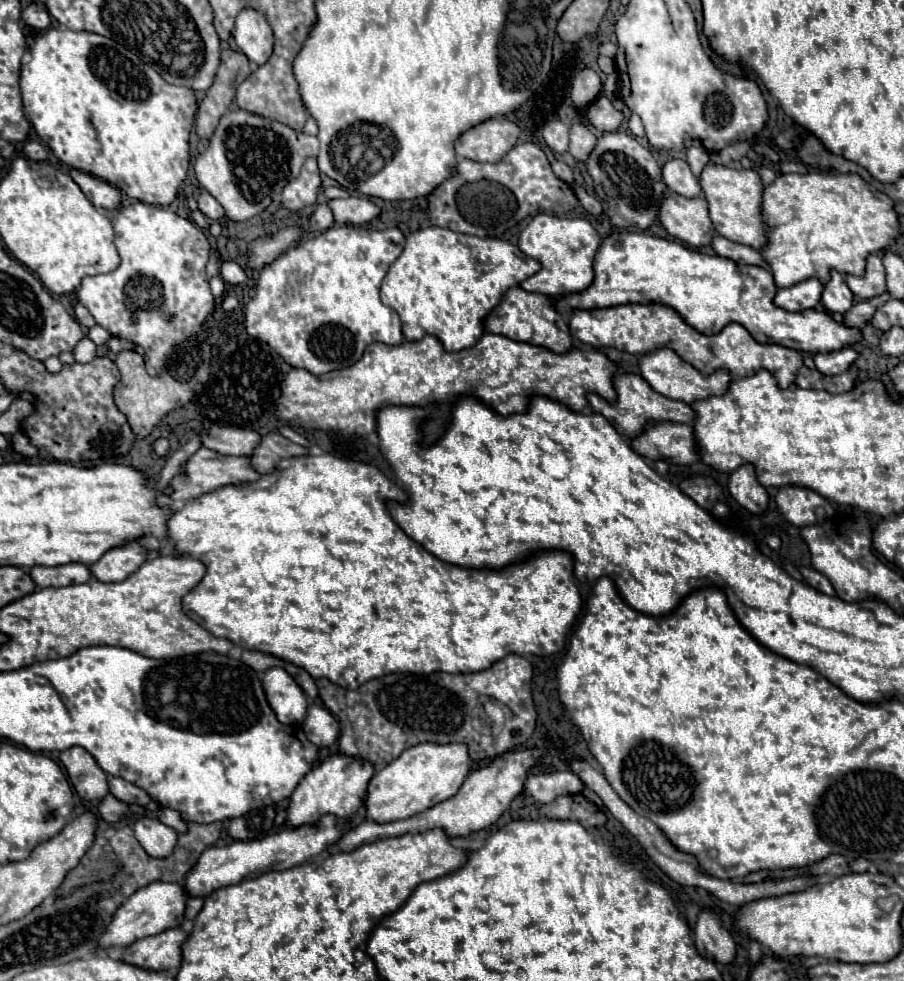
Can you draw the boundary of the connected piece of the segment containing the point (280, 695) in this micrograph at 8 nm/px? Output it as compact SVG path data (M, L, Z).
M272 667L264 675L264 691L278 721L302 723L308 711L308 701L300 685L280 667Z

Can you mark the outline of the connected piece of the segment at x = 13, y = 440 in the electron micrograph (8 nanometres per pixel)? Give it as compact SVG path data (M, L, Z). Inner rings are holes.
M18 431L18 433L14 433L14 435L10 437L10 445L12 445L12 449L14 449L16 453L20 453L20 455L24 455L24 457L36 457L36 455L38 455L38 449L30 445L28 437L26 437L22 431Z

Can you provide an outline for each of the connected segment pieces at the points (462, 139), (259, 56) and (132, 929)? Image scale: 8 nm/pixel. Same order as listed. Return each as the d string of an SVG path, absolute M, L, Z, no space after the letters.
M494 117L462 133L456 141L456 153L480 163L498 163L498 159L516 145L518 133L520 131L512 121Z
M244 9L236 17L236 29L234 29L234 41L238 49L256 65L264 65L274 47L274 35L270 25L266 23L264 15L254 9Z
M150 883L142 889L138 889L118 911L114 913L114 919L110 921L110 927L106 927L106 935L102 935L102 943L98 943L98 949L110 949L110 947L128 947L130 943L158 935L166 929L174 929L184 919L184 905L186 905L186 891L178 883Z

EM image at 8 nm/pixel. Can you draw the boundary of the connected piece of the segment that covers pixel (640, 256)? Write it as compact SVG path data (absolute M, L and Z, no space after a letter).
M612 233L602 239L594 259L594 273L596 277L586 291L554 299L558 313L604 309L624 303L664 303L674 307L686 323L704 335L716 335L734 321L744 325L758 343L778 343L806 353L840 351L860 339L858 329L832 321L826 311L806 309L790 313L776 307L776 285L770 271L692 251L678 241L666 241L648 233Z

